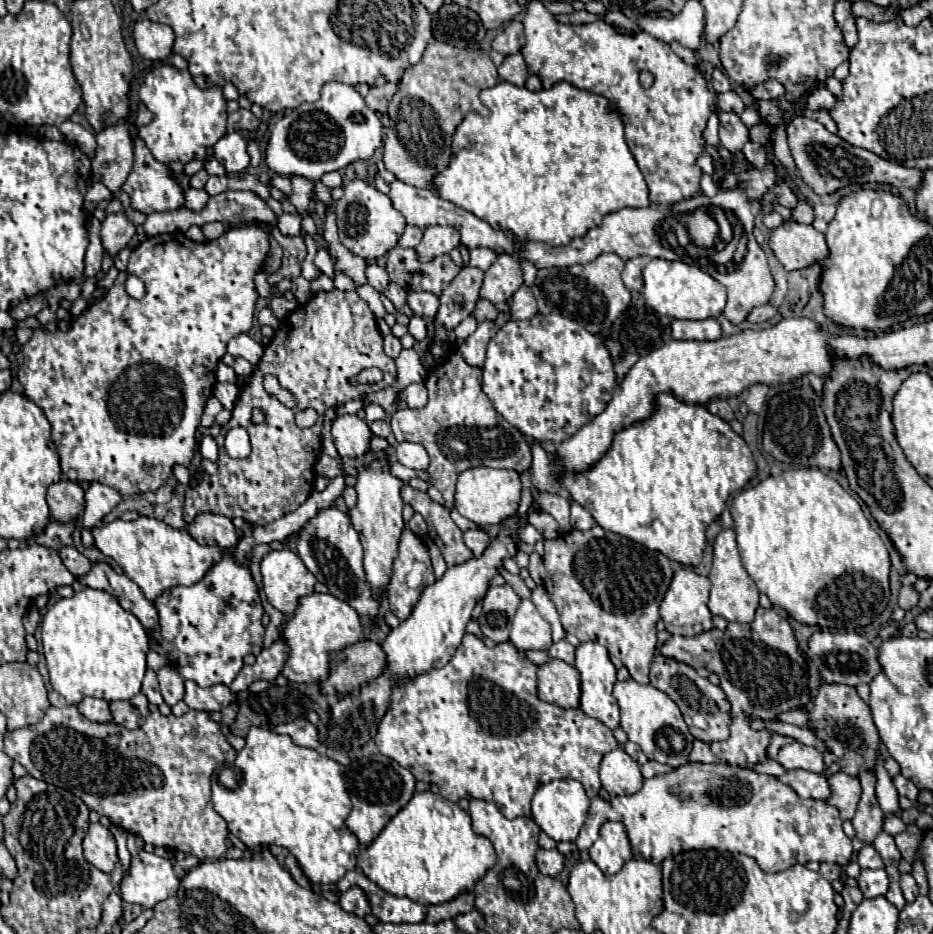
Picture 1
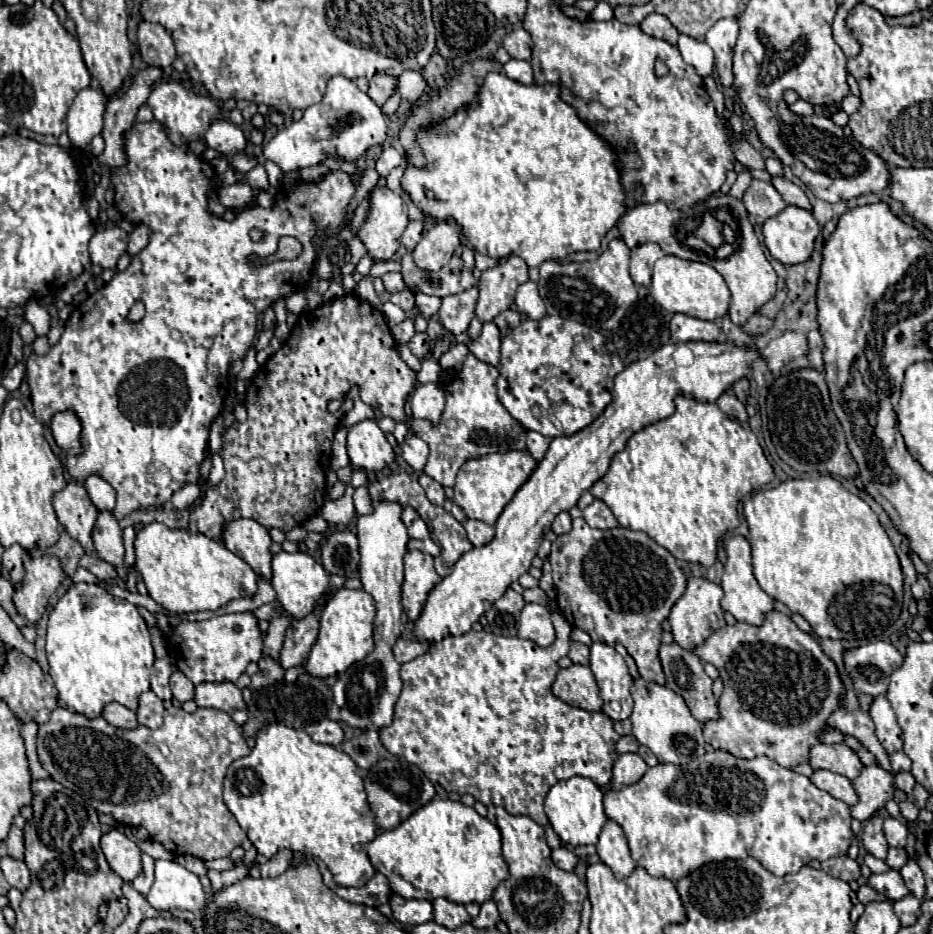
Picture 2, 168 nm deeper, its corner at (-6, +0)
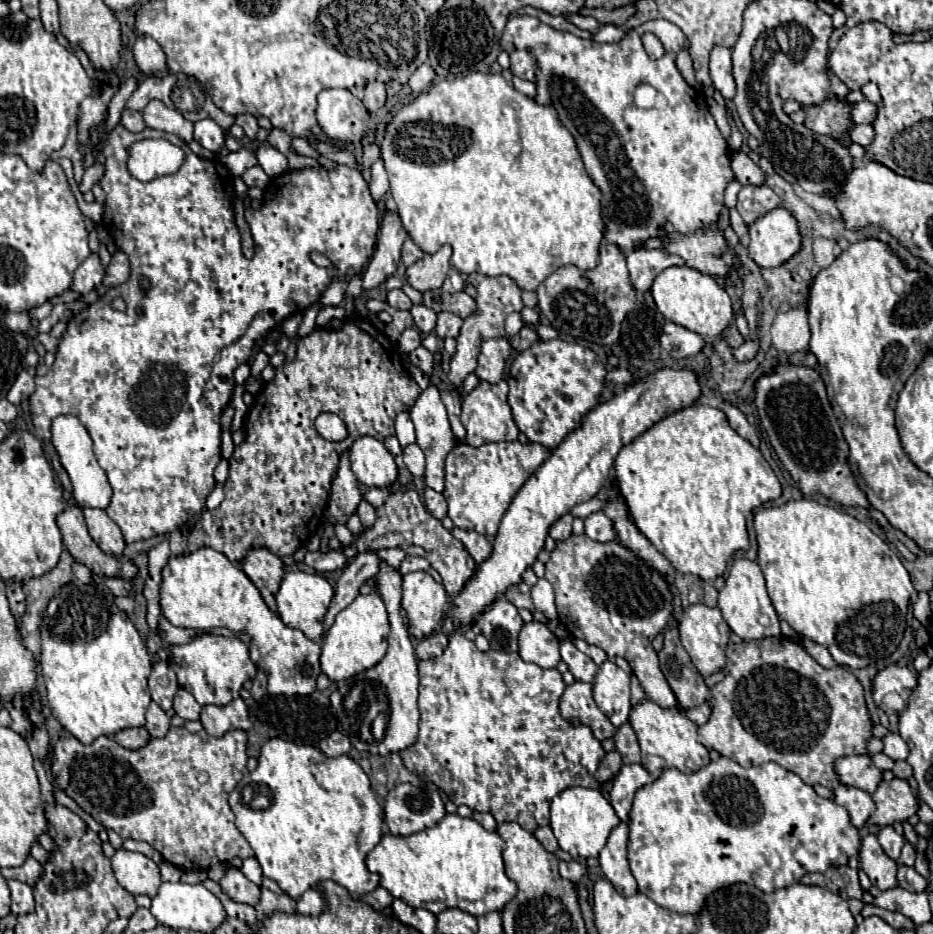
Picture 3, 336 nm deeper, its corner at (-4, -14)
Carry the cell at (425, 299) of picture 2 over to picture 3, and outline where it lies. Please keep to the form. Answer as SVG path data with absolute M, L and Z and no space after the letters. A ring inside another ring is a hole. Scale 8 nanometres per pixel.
M416 304L416 306L410 308L410 312L412 312L412 318L414 318L416 328L418 328L422 334L430 334L430 332L434 330L434 326L436 326L436 312L434 312L434 310Z

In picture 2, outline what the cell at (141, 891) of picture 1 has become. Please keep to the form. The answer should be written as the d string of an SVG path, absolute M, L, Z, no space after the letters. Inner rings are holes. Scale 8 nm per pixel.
M156 860L156 880L146 900L162 912L190 910L206 906L206 892L196 874L188 872L174 860Z

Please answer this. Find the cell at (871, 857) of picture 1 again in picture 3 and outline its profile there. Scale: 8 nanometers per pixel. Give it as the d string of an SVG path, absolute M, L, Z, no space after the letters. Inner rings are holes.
M906 842L896 864L898 864L898 866L914 866L914 858L916 858L916 850L914 850L914 846L910 846L910 844Z

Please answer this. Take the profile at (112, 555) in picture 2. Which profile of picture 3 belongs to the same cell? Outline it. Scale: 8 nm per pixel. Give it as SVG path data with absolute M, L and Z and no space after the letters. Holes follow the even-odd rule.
M84 508L84 516L86 516L86 524L88 524L88 532L94 538L94 542L98 544L98 548L104 554L112 554L112 556L122 556L124 552L124 538L120 528L108 518L108 514L104 510L96 510L96 508Z

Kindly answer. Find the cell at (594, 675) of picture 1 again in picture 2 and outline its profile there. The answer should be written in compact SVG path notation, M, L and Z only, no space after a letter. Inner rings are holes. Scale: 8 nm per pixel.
M594 642L590 646L590 668L604 702L602 712L612 720L626 720L632 714L632 676L624 658L608 644Z

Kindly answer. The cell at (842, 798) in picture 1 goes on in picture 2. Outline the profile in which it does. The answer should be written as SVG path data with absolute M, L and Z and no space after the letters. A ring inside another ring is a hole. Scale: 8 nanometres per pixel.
M866 766L862 774L852 780L860 802L852 806L852 818L864 822L880 812L888 800L894 798L894 774L880 766Z

